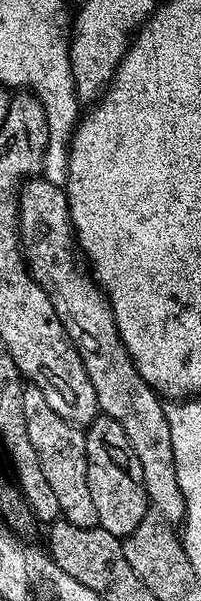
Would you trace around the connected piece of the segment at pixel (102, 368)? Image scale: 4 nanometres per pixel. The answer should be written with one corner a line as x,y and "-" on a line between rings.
37,175
29,177
20,186
18,200
18,228
24,260
32,278
54,303
54,311
58,319
62,319
62,327
66,327
66,335
70,335
82,359
82,367
86,367
86,375
90,375
94,395
98,395
100,413
114,419
114,423
126,431
126,439
130,439
130,447
134,447
134,455
138,455
138,463
142,463
142,483
146,487
149,506
169,523
183,522
184,500
174,475
165,406
160,403
161,398
155,388
144,382
131,353
126,351
124,339
118,335
116,314
105,290
85,270
85,274
80,270
67,192
48,182
44,176

